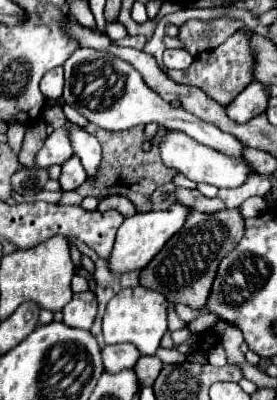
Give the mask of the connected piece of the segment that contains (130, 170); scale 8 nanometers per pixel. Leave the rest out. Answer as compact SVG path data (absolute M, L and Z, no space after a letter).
M89 123L85 129L99 139L99 143L103 147L103 163L99 163L99 175L95 175L95 179L91 179L91 183L85 181L81 187L77 187L77 193L81 197L95 195L99 199L103 199L107 195L125 195L127 199L131 199L135 203L137 211L151 211L149 195L153 193L153 183L169 183L177 173L175 169L169 169L161 163L157 143L159 143L159 137L163 135L163 131L157 133L151 151L143 153L141 151L143 127L133 127L127 131L103 131L101 127L95 127L93 123Z

